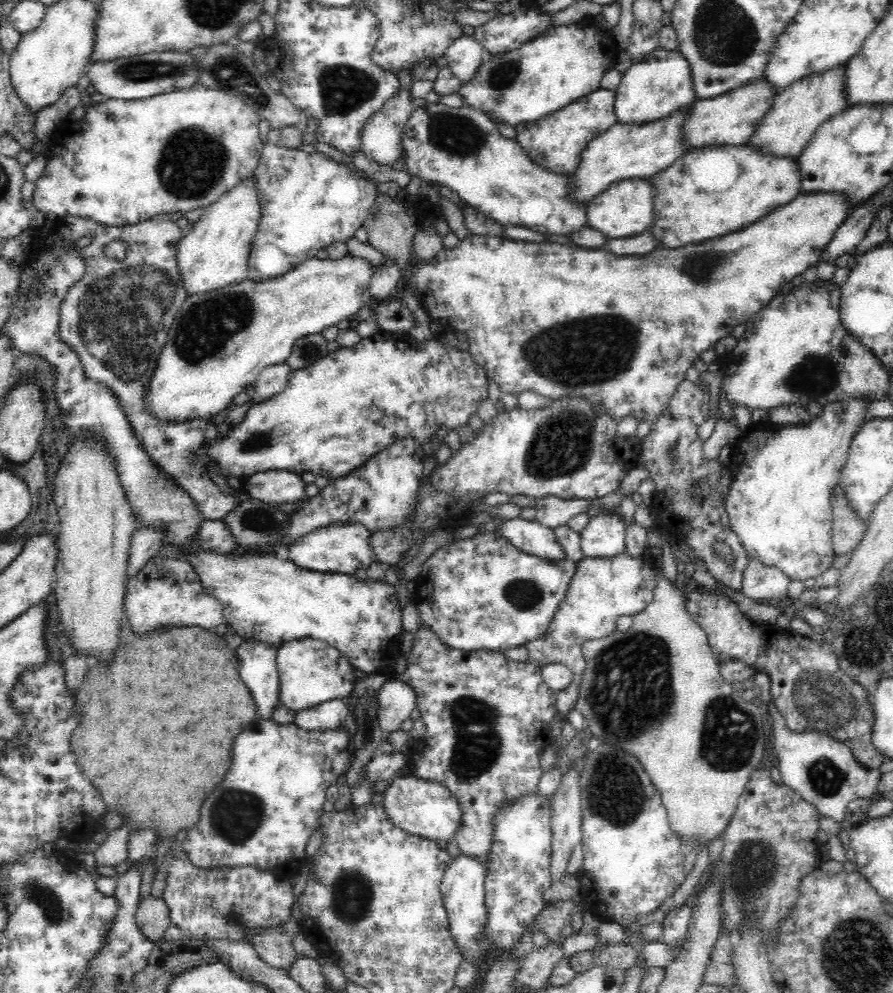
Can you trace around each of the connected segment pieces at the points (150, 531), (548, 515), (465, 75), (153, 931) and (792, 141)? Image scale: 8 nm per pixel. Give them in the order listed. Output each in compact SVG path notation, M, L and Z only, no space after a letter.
M138 526L133 532L131 538L131 547L129 550L127 576L136 574L149 561L158 548L162 546L162 528L155 528L150 526Z
M556 496L537 498L535 519L548 528L558 528L567 524L570 518L586 513L590 499L562 500Z
M462 36L446 49L445 58L451 73L462 83L470 81L483 63L483 46L473 37Z
M144 897L135 912L135 921L143 935L157 943L173 929L168 907L164 899Z
M842 64L832 70L816 72L780 91L748 143L757 146L763 154L797 157L822 123L848 108L845 98L846 68L847 64Z

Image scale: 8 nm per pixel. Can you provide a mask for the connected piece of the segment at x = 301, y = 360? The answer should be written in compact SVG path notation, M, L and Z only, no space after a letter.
M322 333L300 336L293 344L292 352L286 359L286 364L291 371L308 368L330 352L326 347L327 344L328 340L324 338Z

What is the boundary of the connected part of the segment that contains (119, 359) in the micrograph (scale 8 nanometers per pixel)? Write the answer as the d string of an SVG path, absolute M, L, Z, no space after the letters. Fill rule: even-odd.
M168 215L150 217L148 220L138 224L126 224L126 226L104 227L100 223L90 219L82 219L80 216L64 216L55 220L50 228L51 234L55 236L53 242L42 252L36 255L36 260L30 262L30 292L27 300L36 300L40 296L41 278L54 268L54 264L69 252L79 252L85 271L82 278L74 284L70 284L65 298L62 300L60 309L60 320L58 320L58 337L64 341L74 353L78 355L83 366L86 379L96 381L104 385L108 391L113 392L118 399L122 413L129 420L130 429L140 441L140 447L151 456L151 460L161 466L161 470L173 475L178 480L181 488L185 490L198 506L201 520L218 520L226 517L238 507L241 501L234 497L226 497L220 488L208 477L208 473L202 464L197 462L197 451L204 442L206 422L204 418L184 420L182 423L166 423L165 420L155 418L148 413L146 407L146 392L149 391L151 376L154 376L154 369L158 366L159 354L167 340L167 331L174 320L174 316L181 308L183 302L188 300L188 292L182 285L182 276L178 268L178 244L184 236L184 232L178 228L176 222L169 219ZM85 235L92 235L92 244L86 247L76 247L76 242ZM106 244L122 244L126 248L126 256L105 256L103 248Z

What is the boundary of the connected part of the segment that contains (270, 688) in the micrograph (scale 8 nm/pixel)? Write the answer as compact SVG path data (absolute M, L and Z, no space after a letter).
M244 638L235 649L238 672L252 692L260 719L271 719L279 702L278 646L261 640Z

